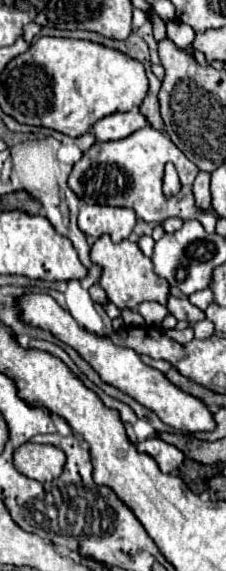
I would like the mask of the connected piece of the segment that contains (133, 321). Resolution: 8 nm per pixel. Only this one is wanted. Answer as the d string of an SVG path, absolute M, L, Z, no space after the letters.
M123 310L121 318L123 318L125 326L143 326L145 324L143 322L143 316L137 310Z

